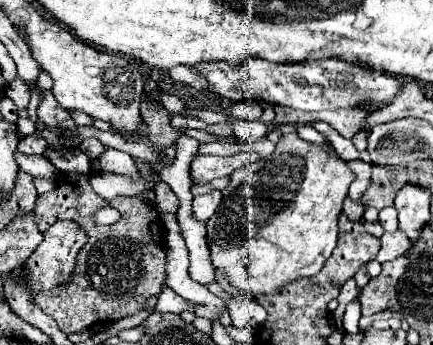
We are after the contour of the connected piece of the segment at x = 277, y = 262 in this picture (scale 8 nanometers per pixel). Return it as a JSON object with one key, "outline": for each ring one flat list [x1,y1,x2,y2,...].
{"outline":[[296,132,282,134,270,156,238,168,230,176,230,184,222,190,222,202,214,216,206,222,206,228,214,268,222,268,236,288,250,294,276,292,296,278,320,272,336,248,338,216,342,212,342,202,348,196,348,186,354,182,356,174,336,154,332,144,326,144,328,146,306,142,298,138]]}

